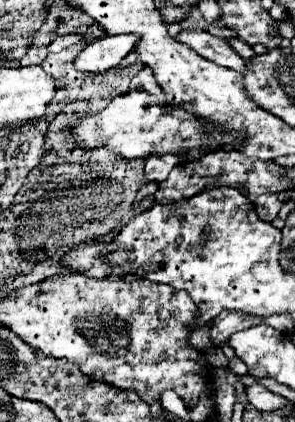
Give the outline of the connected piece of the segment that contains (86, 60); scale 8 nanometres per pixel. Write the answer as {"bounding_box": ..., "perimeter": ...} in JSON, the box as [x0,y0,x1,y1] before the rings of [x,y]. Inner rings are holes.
{"bounding_box":[73,35,139,73],"perimeter":[[[115,35],[95,39],[73,59],[73,65],[79,71],[103,73],[111,67],[117,67],[121,59],[135,47],[137,41],[139,41],[137,35]]]}

